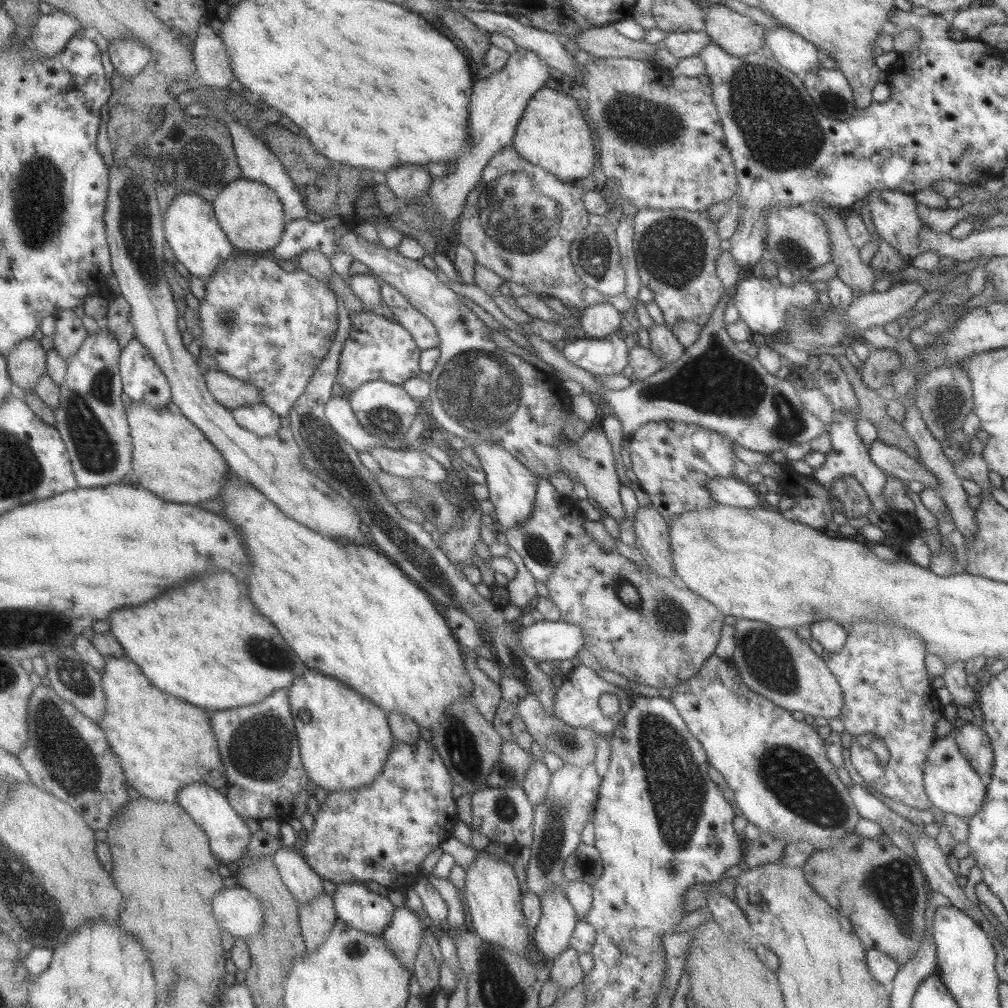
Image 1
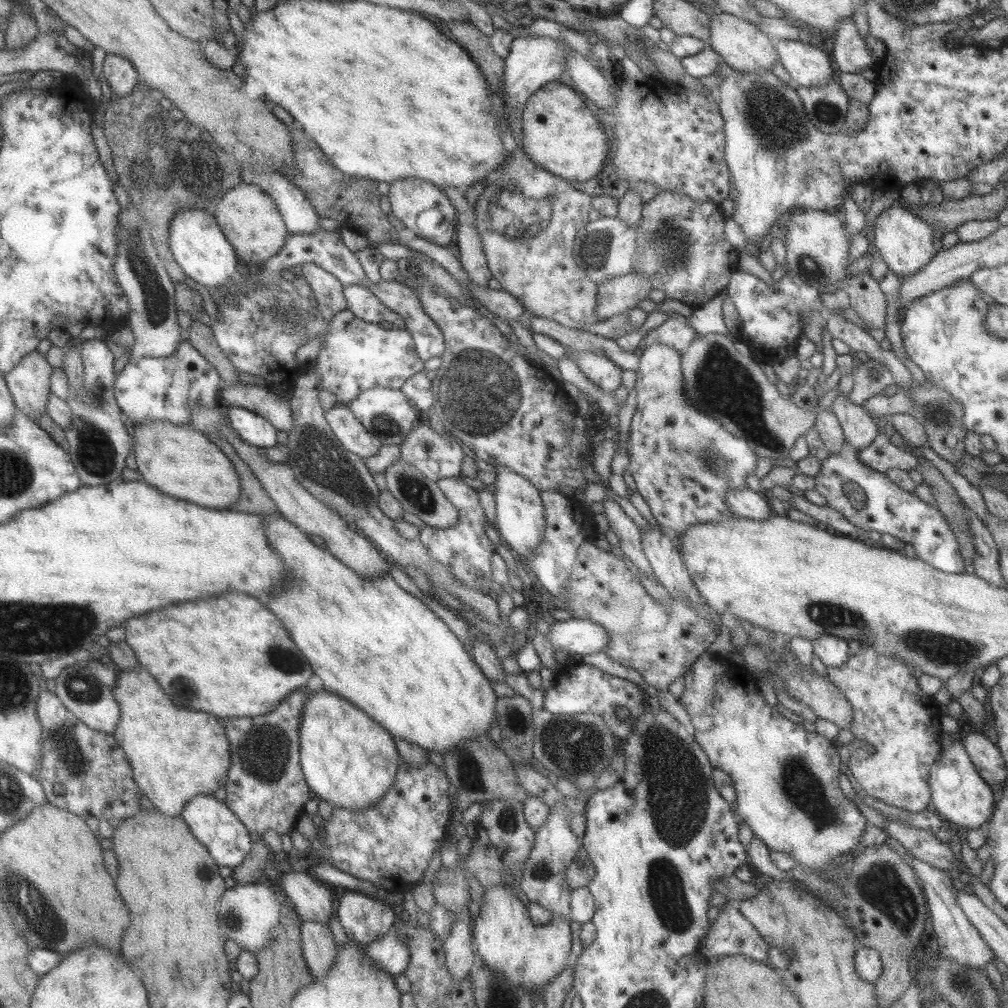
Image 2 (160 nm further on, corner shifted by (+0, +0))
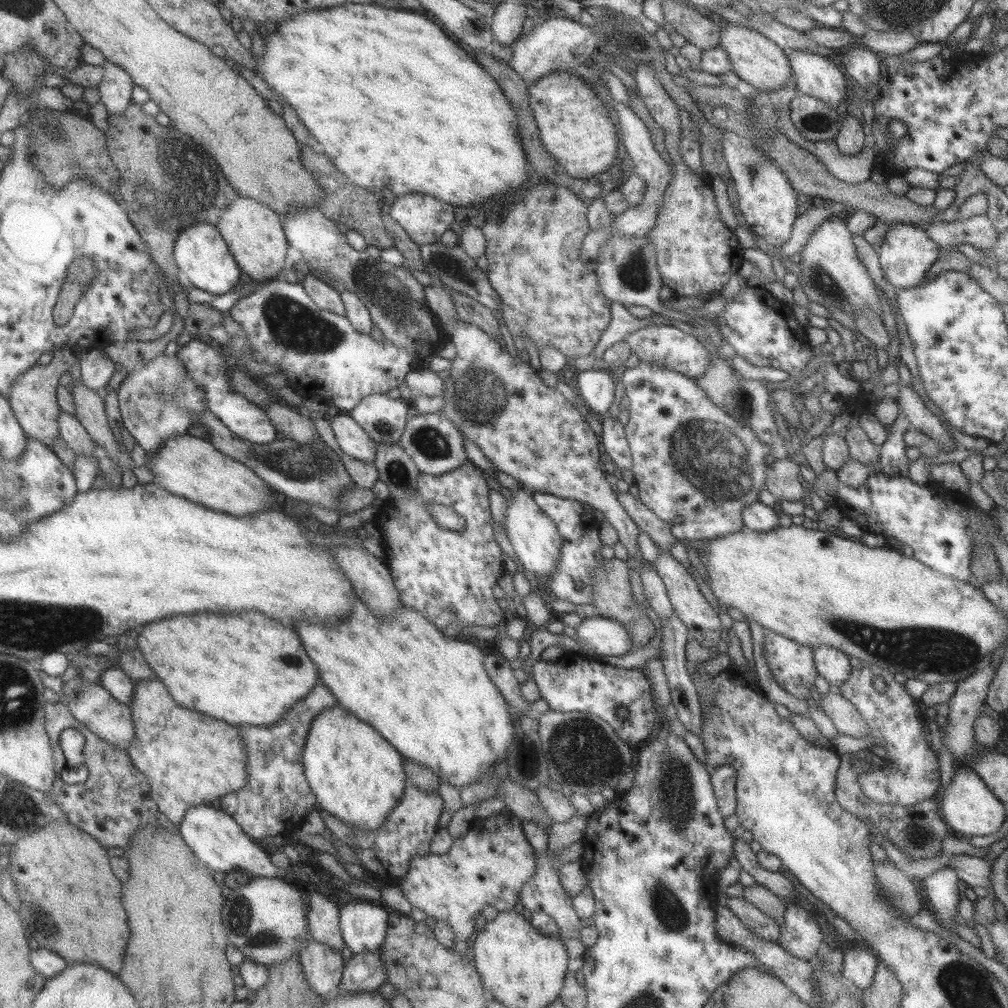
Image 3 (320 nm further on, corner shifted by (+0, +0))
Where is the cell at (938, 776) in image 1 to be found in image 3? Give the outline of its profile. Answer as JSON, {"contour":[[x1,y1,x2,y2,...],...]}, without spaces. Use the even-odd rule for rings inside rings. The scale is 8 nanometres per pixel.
{"contour":[[959,764,957,771,953,769,953,781,948,789,940,788,938,791,939,813,943,820,958,836,987,836,1001,828,1004,821,1005,809,1001,801,983,784,969,765]]}

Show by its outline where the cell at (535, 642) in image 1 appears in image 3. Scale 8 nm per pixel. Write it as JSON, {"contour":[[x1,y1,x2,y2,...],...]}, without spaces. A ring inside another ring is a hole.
{"contour":[[585,617,577,628,577,635,581,642,587,644,594,652,594,656,621,656,630,650,630,636,626,628,617,621,605,617]]}

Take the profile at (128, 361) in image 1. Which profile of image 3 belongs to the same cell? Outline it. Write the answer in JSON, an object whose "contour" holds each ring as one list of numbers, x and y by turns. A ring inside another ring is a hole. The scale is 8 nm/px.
{"contour":[[162,353,141,368,127,373,116,392,122,426,147,456,156,452,165,439,185,435,191,422,207,410,203,389,186,376,176,354,165,357]]}

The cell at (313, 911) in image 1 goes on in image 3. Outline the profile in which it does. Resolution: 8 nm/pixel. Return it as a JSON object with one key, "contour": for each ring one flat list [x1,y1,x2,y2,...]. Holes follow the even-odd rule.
{"contour":[[308,938,307,945,299,952,302,975,308,987,321,997,336,990,342,977,343,958,339,951]]}

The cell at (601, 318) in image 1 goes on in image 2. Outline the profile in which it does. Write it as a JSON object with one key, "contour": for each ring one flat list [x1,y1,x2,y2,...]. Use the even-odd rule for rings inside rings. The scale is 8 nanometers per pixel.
{"contour":[[631,271,627,274,607,277,596,285,596,315,598,321,621,315,637,306,639,300,648,298,652,286,644,274]]}

